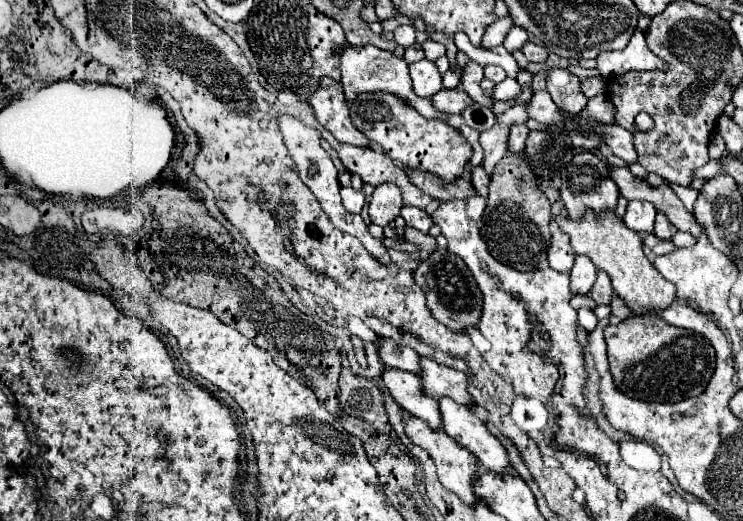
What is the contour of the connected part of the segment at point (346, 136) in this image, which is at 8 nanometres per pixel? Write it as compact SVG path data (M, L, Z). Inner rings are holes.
M321 78L321 84L313 96L309 96L309 104L315 110L317 120L339 140L353 146L369 146L369 140L353 126L349 118L349 106L341 88L341 82Z

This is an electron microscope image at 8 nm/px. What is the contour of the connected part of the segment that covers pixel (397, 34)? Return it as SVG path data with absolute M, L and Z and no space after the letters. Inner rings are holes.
M397 26L393 30L393 38L395 38L397 44L409 48L409 46L415 44L415 28L413 26Z

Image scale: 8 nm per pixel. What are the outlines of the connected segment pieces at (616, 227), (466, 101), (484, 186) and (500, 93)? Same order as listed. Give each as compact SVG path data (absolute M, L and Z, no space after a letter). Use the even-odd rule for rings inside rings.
M587 212L585 216L581 216L581 220L571 220L569 216L555 216L553 220L565 234L571 236L571 244L577 254L589 256L597 268L605 270L611 276L615 294L625 300L633 314L641 314L641 308L661 310L675 300L675 286L665 280L645 258L641 238L633 230L629 230L623 220L615 216L615 212L601 212L599 216Z
M443 88L441 92L437 92L433 96L433 106L445 114L461 114L471 104L473 104L473 100L461 88L455 88L455 90Z
M479 164L479 168L473 168L471 176L473 176L473 186L475 186L475 190L479 192L479 196L487 198L487 194L489 194L489 182L491 182L491 178L489 178L489 174L485 172L485 168Z
M505 78L497 84L493 98L495 100L515 100L521 94L521 84L515 78Z

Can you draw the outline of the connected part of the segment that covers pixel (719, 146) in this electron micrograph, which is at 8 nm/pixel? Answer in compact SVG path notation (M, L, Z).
M713 134L711 144L709 144L709 156L711 158L721 158L723 152L725 152L725 140L719 134Z

